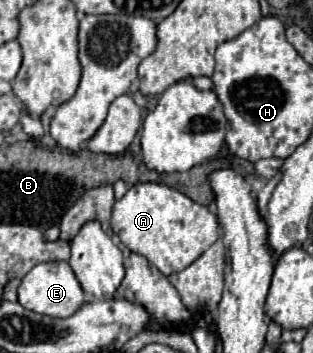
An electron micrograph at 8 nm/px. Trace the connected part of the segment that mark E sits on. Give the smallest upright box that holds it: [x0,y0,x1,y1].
[18,262,84,318]

